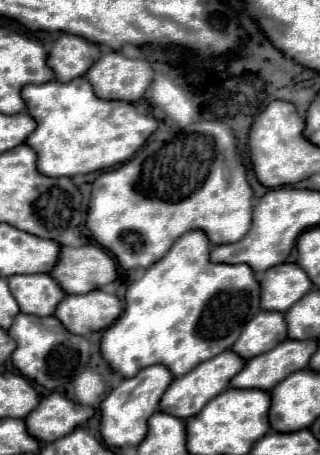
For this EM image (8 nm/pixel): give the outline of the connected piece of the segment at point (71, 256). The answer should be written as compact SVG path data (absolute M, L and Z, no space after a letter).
M96 245L62 247L60 263L50 273L66 293L90 293L118 279L116 261Z

